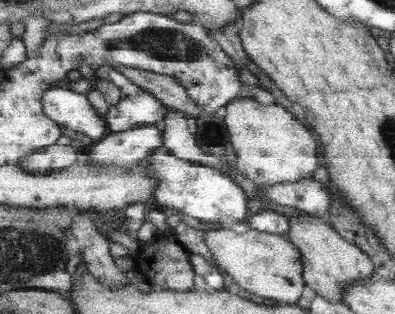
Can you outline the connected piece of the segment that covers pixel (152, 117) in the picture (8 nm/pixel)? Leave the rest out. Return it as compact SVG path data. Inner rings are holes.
M105 65L95 70L97 77L107 78L121 89L121 100L116 105L110 105L103 115L108 128L113 133L133 130L141 126L153 126L155 122L164 120L168 107L156 95L137 86L132 79L111 65Z

